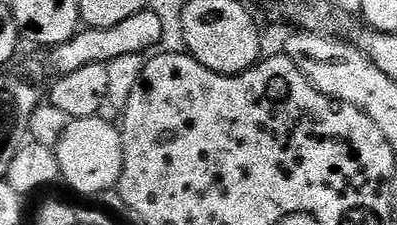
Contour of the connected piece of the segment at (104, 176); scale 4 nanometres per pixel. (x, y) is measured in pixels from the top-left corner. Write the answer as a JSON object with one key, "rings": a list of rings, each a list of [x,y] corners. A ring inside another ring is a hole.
{"rings":[[[103,118],[70,120],[61,141],[53,148],[62,182],[67,182],[79,195],[114,192],[119,185],[123,168],[123,133],[116,124],[114,127]]]}

